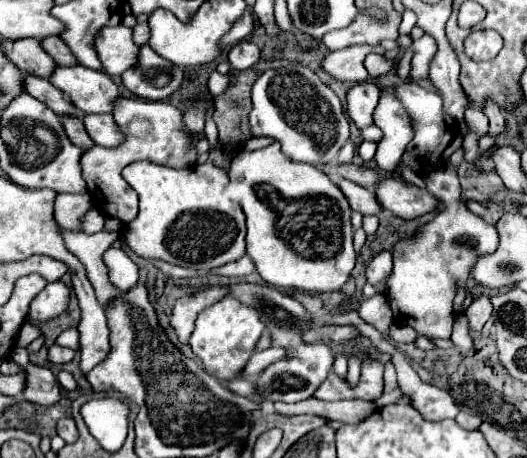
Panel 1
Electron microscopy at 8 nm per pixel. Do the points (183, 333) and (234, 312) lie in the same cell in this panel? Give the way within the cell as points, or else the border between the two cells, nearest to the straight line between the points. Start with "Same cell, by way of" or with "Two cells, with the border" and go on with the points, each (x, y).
Two cells, with the border (189, 344), (198, 315), (204, 309), (220, 301), (220, 299), (227, 297), (227, 295)

